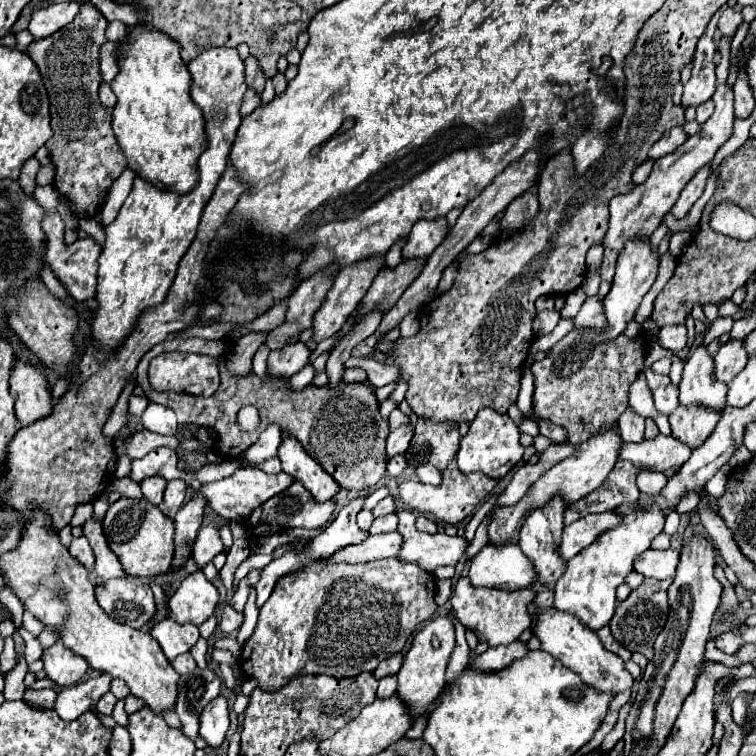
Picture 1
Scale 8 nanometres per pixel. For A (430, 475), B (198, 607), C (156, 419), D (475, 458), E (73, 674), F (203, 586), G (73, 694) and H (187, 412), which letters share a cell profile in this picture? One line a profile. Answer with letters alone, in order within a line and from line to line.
A
B F
C
D
E
G
H

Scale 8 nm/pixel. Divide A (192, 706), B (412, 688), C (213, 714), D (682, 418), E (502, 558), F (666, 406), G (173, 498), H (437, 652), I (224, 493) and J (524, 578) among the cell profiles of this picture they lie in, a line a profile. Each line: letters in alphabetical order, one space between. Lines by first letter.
A
B H
C
D
E J
F
G
I

